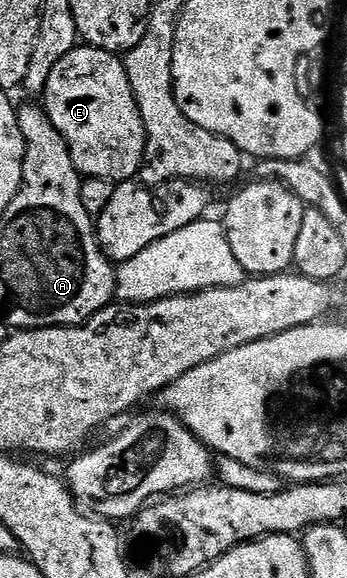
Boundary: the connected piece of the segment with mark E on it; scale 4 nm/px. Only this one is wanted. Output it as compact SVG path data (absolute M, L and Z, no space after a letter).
M77 45L54 65L54 73L44 86L42 106L54 129L64 135L81 176L106 177L117 185L139 176L148 138L119 54Z

